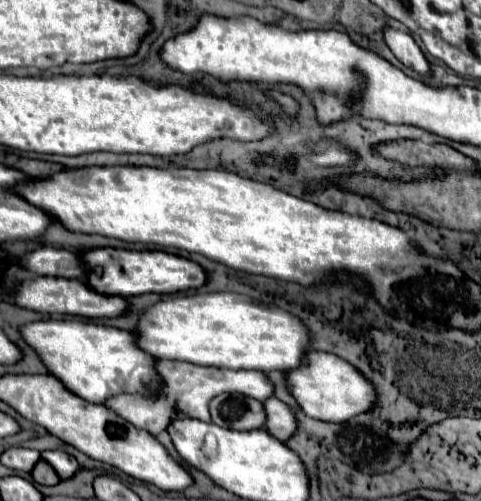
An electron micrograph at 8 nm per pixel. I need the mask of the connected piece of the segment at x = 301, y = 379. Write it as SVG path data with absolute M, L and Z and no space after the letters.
M312 352L310 362L302 370L288 372L288 386L302 410L324 422L346 422L358 414L370 412L378 404L376 386L350 362L328 352Z

